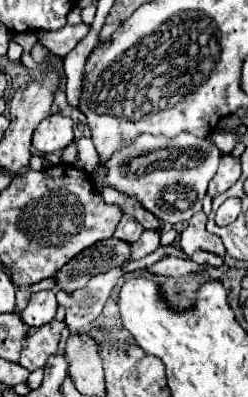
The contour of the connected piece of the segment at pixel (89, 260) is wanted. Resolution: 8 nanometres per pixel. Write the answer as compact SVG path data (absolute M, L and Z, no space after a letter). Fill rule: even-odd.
M113 237L91 245L87 251L81 251L75 255L75 259L71 259L71 263L57 271L55 291L77 291L79 287L85 287L89 277L127 261L131 255L129 247L129 243Z

